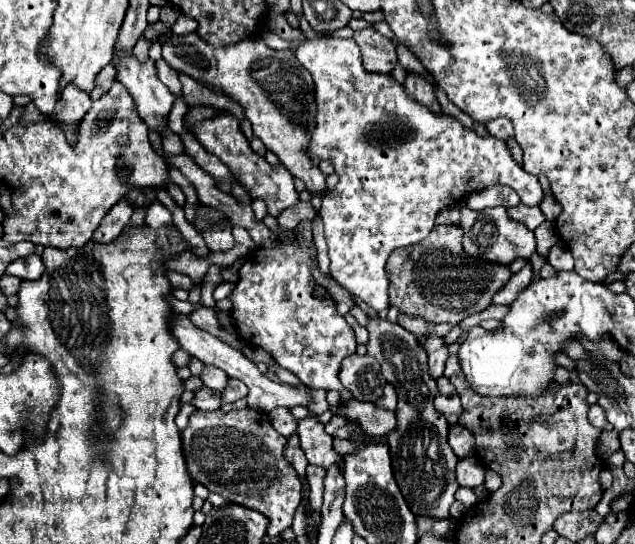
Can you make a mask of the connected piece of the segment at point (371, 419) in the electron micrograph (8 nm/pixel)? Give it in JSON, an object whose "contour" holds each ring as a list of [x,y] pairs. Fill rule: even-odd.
{"contour":[[[351,399],[347,403],[347,407],[339,405],[335,413],[359,423],[367,435],[385,437],[387,433],[391,433],[395,429],[395,411],[379,409],[373,403]]]}

